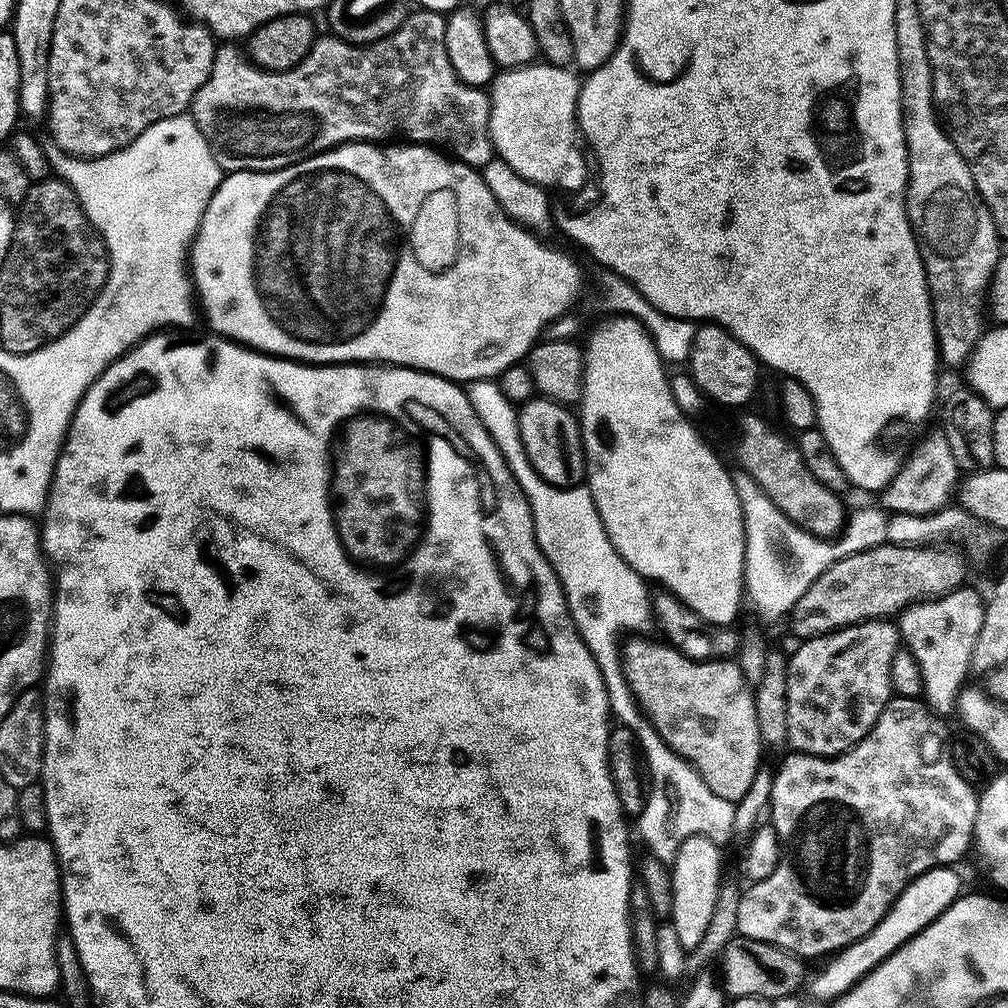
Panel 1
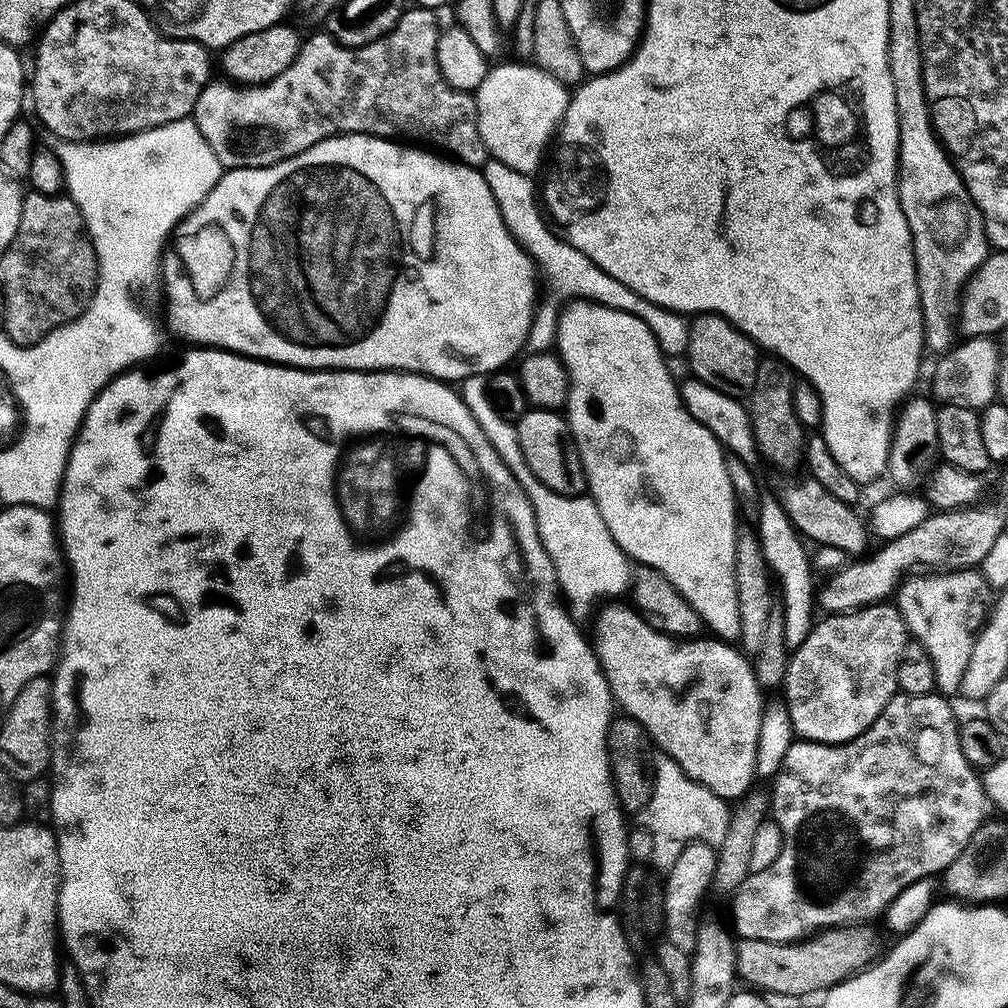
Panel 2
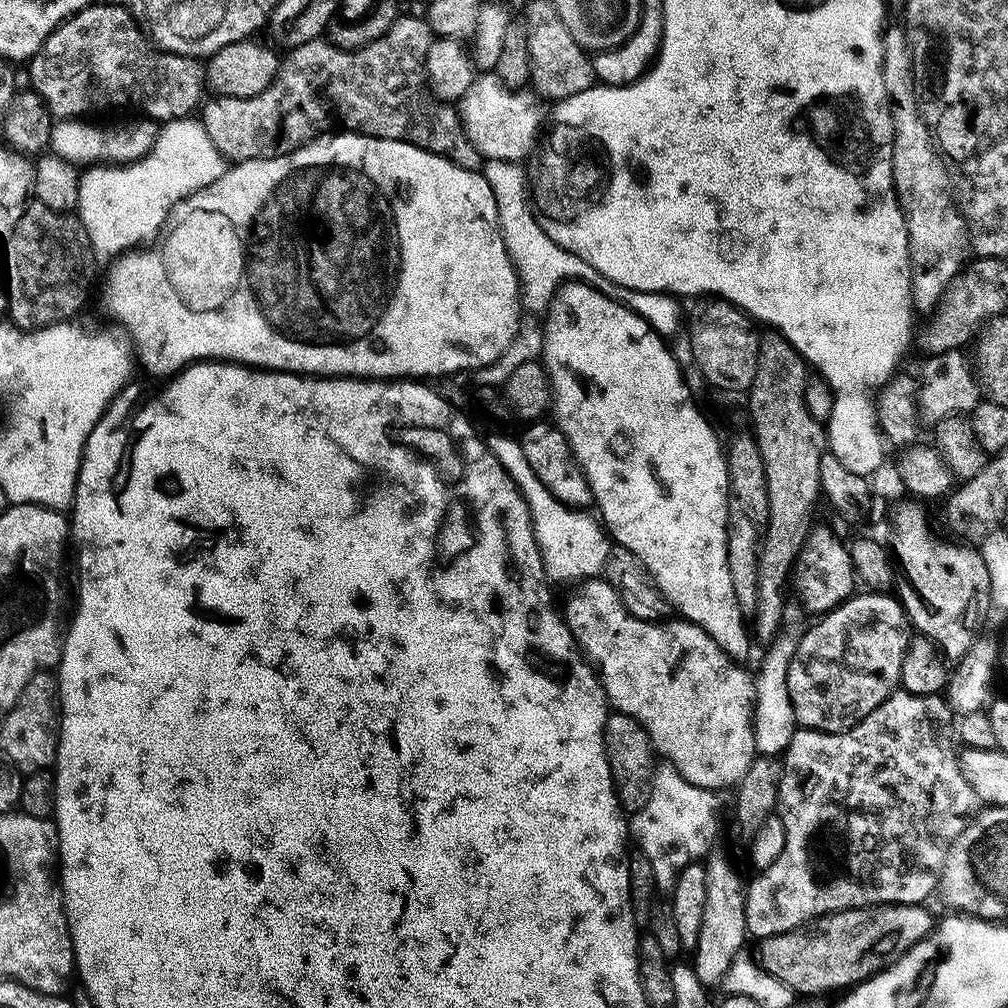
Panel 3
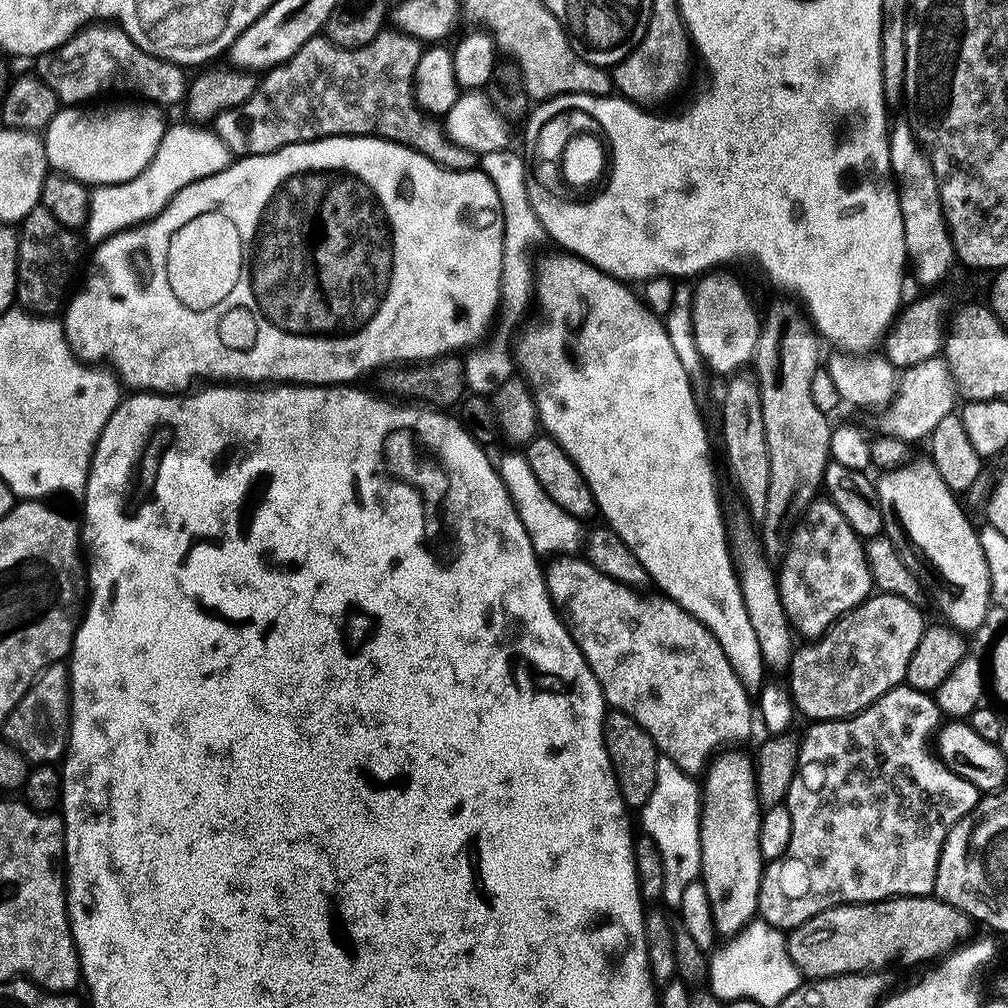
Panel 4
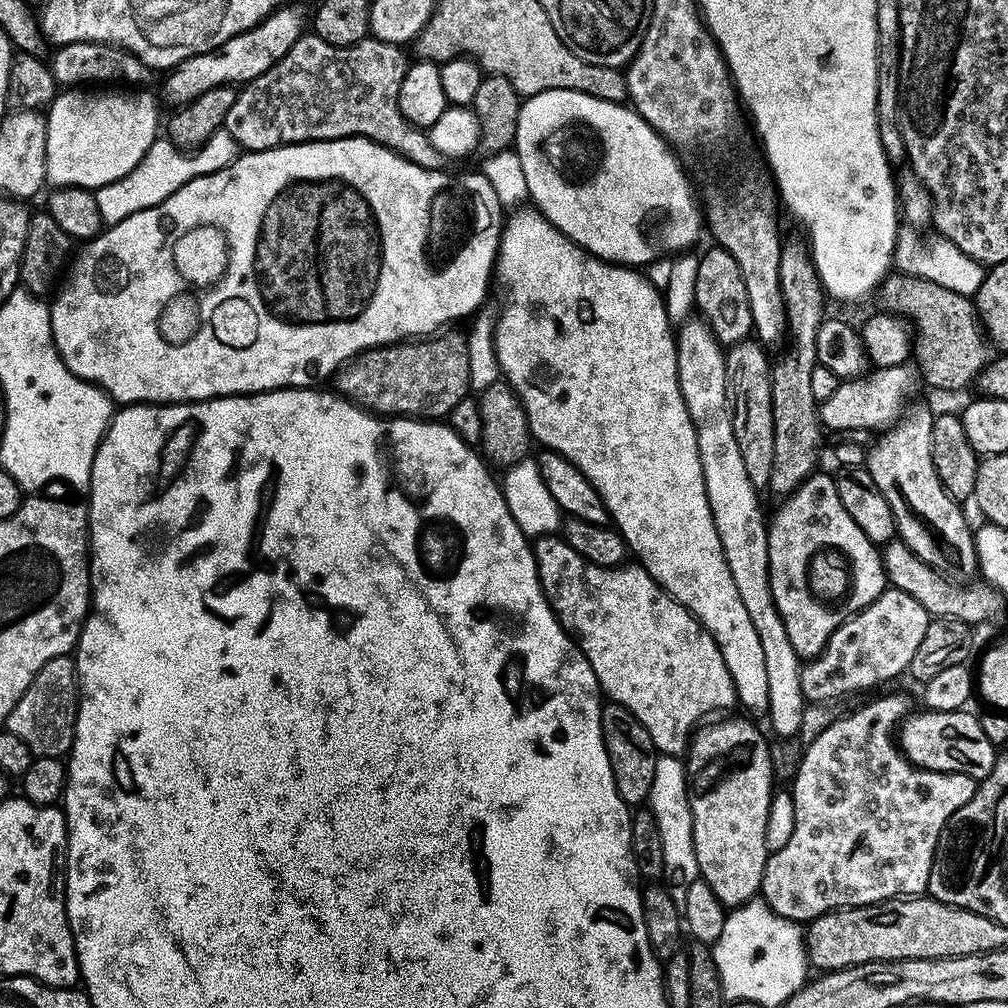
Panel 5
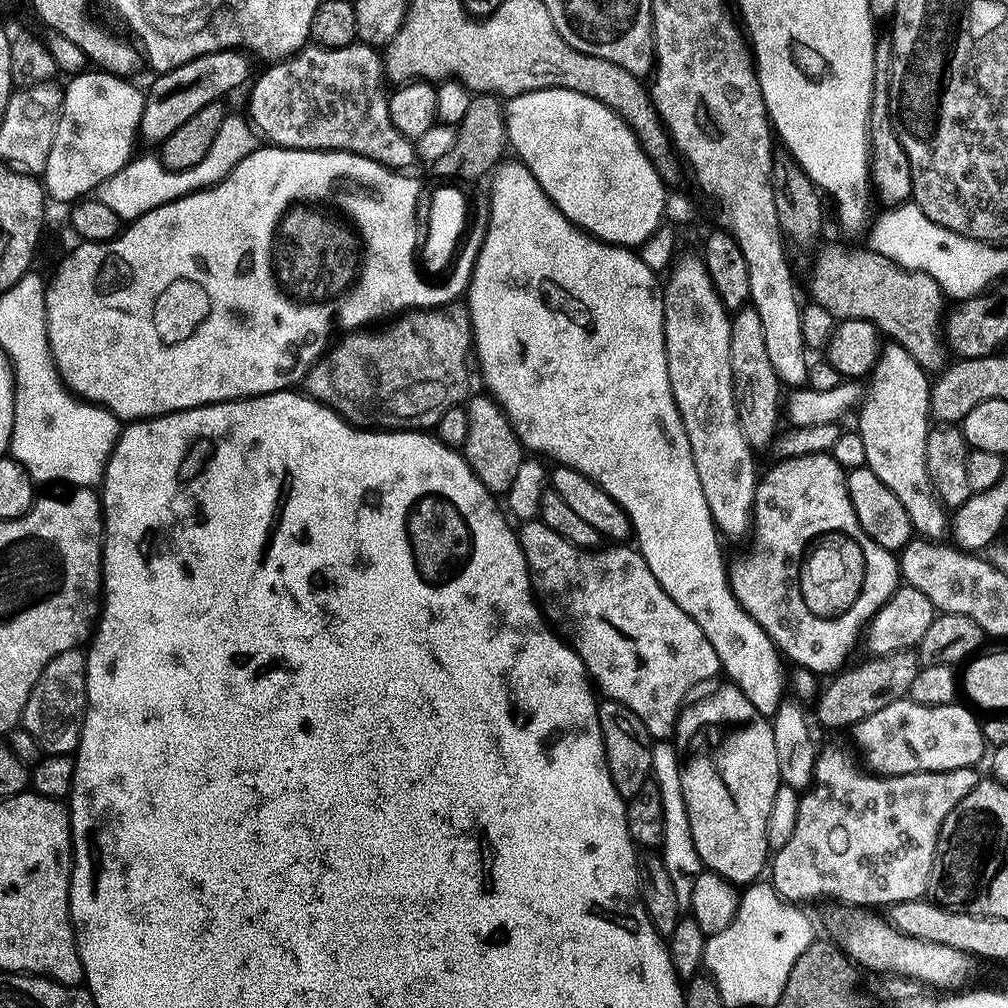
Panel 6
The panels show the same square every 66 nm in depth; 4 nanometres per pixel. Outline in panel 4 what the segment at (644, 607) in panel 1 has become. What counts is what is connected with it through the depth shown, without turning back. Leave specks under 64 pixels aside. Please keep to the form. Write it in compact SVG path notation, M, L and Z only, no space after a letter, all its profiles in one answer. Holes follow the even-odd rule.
M512 450L509 456L498 460L498 467L502 482L506 486L506 490L510 490L510 498L518 510L518 518L522 518L522 526L526 526L526 534L530 534L530 542L534 546L536 555L541 558L576 556L579 548L581 551L586 544L585 525L581 521L575 520L570 514L566 514L566 510L562 510L562 506L557 506L553 502L550 494L546 494L546 490L542 490L534 470L530 470L527 455L520 453L519 456L516 452L519 451Z

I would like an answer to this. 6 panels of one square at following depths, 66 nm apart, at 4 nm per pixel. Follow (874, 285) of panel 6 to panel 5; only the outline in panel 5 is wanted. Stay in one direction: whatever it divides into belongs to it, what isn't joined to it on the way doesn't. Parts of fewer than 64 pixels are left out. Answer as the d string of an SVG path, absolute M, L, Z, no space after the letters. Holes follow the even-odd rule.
M892 274L879 289L878 300L888 307L885 309L891 315L900 317L914 329L914 360L920 363L930 387L940 392L960 392L979 381L994 352L975 303L969 297L954 294L954 290L946 290L946 286L938 286L938 282L930 282L923 276Z

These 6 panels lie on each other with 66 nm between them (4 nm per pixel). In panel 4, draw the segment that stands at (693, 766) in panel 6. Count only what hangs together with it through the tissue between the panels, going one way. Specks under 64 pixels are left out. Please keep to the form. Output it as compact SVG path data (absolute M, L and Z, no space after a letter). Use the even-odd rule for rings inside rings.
M740 750L721 751L702 776L700 872L706 894L710 894L714 926L724 938L736 936L757 919L766 867L760 850L762 807L756 789L756 766L751 755L736 751Z

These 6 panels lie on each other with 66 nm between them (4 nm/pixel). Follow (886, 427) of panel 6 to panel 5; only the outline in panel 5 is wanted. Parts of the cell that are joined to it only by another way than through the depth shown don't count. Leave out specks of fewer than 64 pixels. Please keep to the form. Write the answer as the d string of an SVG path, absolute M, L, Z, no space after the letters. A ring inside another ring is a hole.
M920 404L917 408L909 407L891 428L879 437L880 441L866 452L866 467L874 478L878 490L890 502L890 510L894 510L896 530L899 539L908 545L909 550L922 562L940 570L948 563L952 568L961 568L964 572L975 573L978 568L976 550L978 541L972 537L972 528L964 517L961 505L954 498L950 498L948 491L942 486L938 478L938 470L934 470L934 422L936 416L926 405Z

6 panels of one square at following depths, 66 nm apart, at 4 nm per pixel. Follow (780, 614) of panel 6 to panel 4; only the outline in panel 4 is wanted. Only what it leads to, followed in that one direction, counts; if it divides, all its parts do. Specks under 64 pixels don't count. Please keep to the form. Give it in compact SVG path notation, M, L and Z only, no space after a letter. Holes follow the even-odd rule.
M817 498L813 501L805 512L804 519L796 525L787 553L778 568L780 601L786 610L788 621L799 635L801 632L805 636L805 641L811 642L825 636L840 617L853 612L858 605L864 603L866 596L860 591L864 588L865 577L860 577L856 572L865 571L865 552L865 545L856 531L848 525L846 518L842 518L842 510L838 510L838 506L834 506L827 498Z

